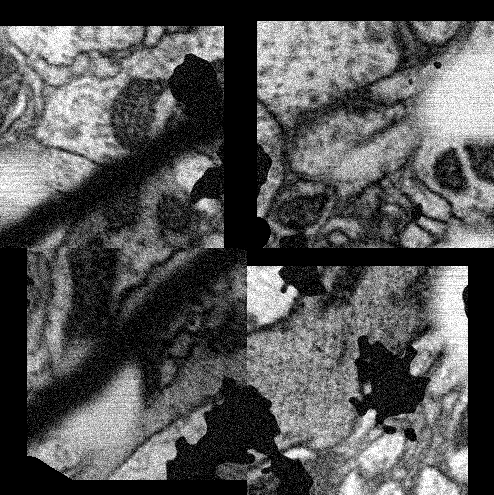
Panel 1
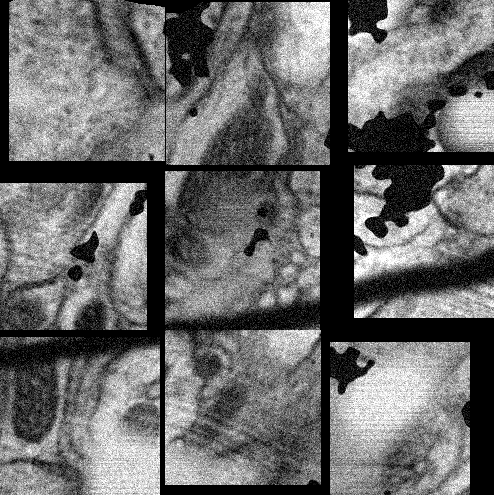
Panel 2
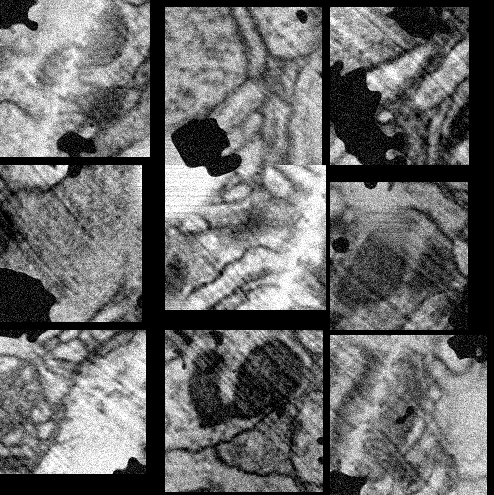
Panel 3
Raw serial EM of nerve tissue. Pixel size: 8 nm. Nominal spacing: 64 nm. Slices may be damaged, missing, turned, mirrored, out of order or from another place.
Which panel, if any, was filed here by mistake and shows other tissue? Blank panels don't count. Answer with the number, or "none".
none

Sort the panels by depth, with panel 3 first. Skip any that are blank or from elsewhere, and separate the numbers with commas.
3, 1, 2

